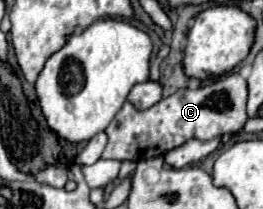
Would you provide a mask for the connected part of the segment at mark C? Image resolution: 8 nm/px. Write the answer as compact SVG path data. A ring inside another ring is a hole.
M229 74L223 80L217 80L203 88L183 88L175 94L161 98L155 106L147 110L135 110L131 102L125 102L117 116L107 126L105 134L109 138L103 158L107 160L143 160L153 156L163 156L165 152L181 146L191 138L211 140L219 134L237 132L245 120L245 102L247 102L247 82L239 74Z

